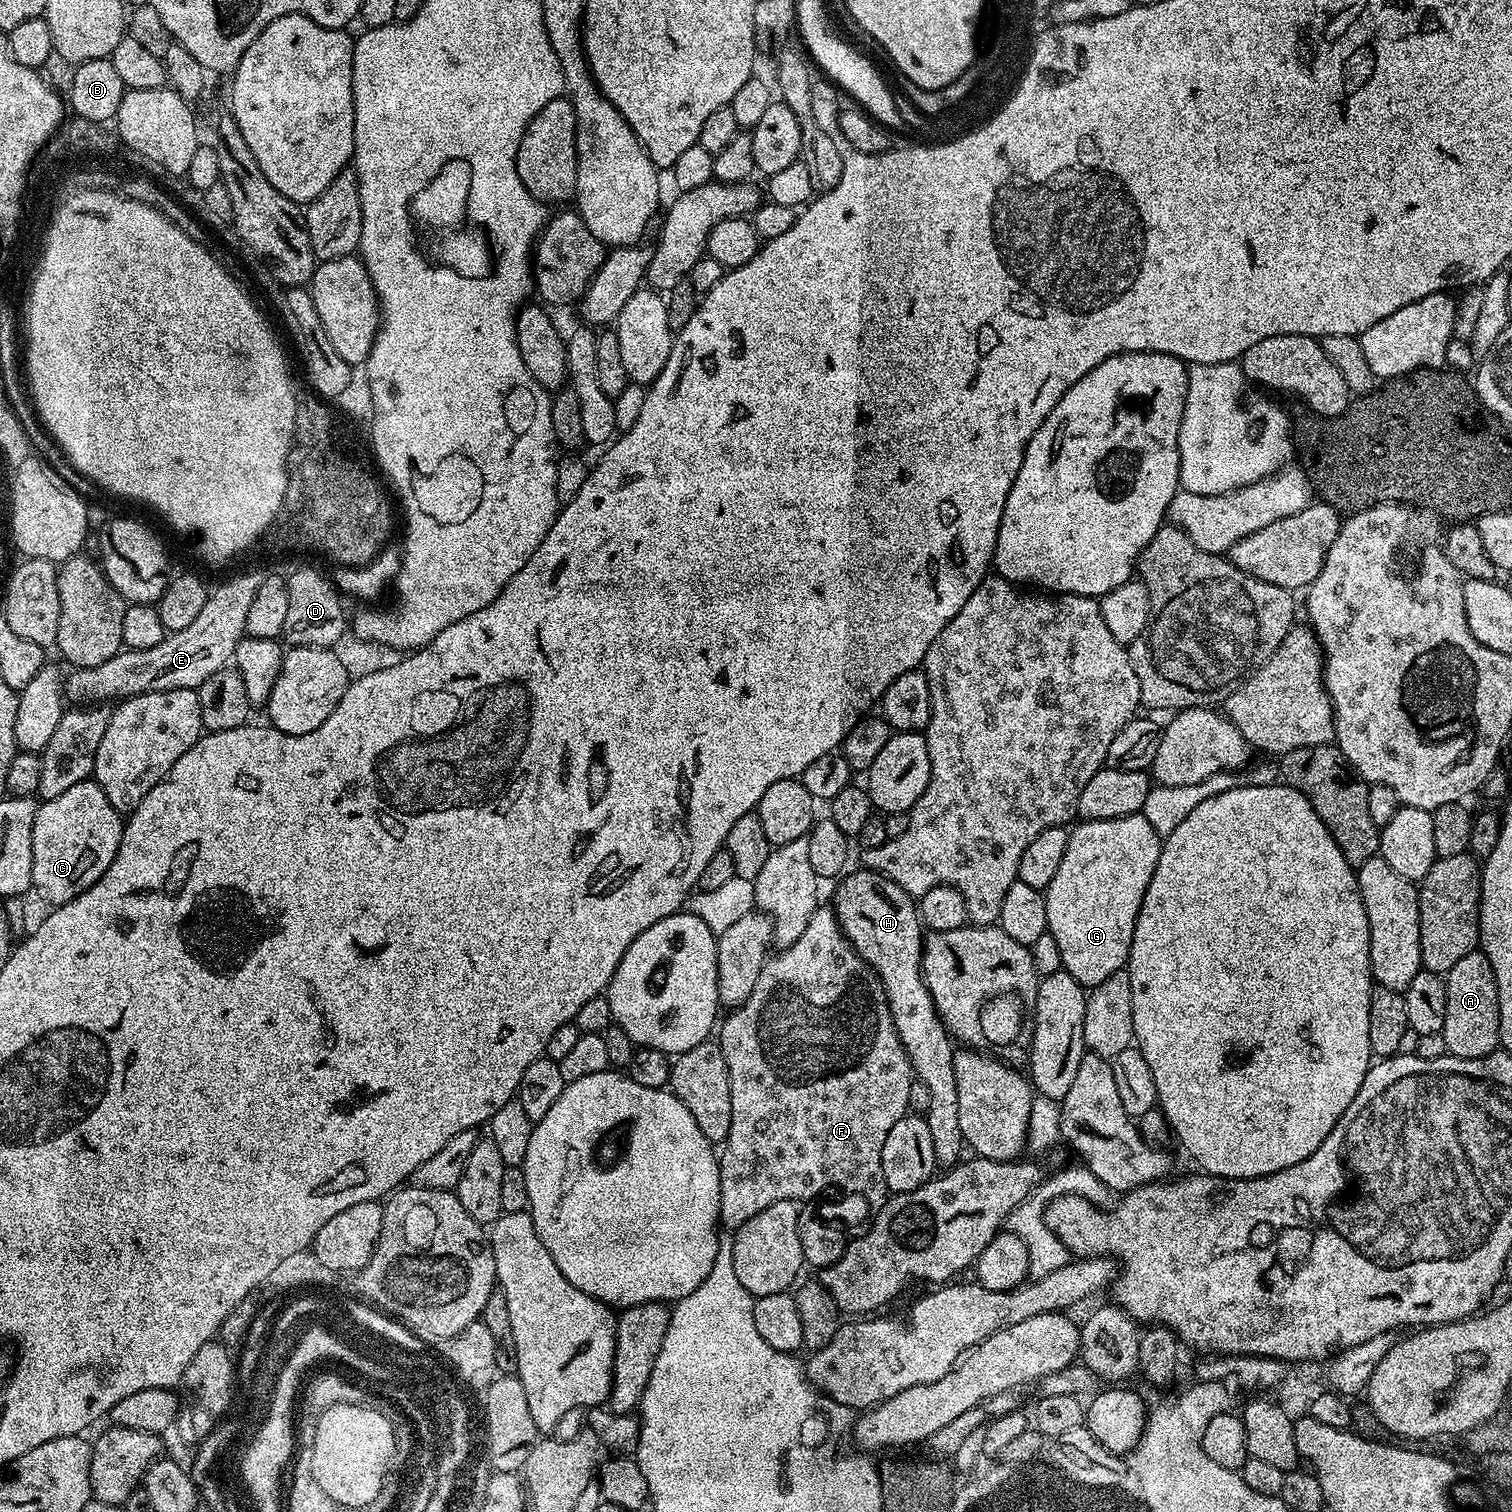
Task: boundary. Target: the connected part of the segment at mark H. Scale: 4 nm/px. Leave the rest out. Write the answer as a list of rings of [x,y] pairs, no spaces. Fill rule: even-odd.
[[[849,871],[839,881],[841,884],[836,888],[836,897],[830,901],[830,907],[836,913],[836,921],[844,931],[844,937],[852,943],[856,953],[876,971],[877,978],[882,982],[890,1006],[890,1014],[894,1018],[894,1026],[898,1030],[898,1036],[906,1050],[908,1060],[912,1063],[915,1079],[921,1080],[926,1090],[930,1090],[930,1106],[926,1119],[930,1126],[930,1139],[934,1142],[934,1158],[941,1169],[954,1168],[961,1163],[965,1155],[963,1152],[966,1152],[962,1126],[958,1122],[958,1086],[954,1082],[954,1058],[952,1057],[954,1041],[944,1029],[942,1018],[930,998],[930,990],[924,981],[924,969],[920,967],[920,955],[926,947],[926,942],[925,939],[923,941],[920,938],[922,925],[918,904],[906,890],[902,890],[902,886],[890,882],[890,878],[877,872],[859,871]]]

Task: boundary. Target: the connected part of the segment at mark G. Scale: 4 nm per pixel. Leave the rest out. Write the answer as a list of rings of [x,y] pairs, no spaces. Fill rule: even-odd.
[[[1142,814],[1109,820],[1086,820],[1077,825],[1076,829],[1073,827],[1069,831],[1066,854],[1044,892],[1044,901],[1048,932],[1054,942],[1058,942],[1063,971],[1071,974],[1085,990],[1091,990],[1128,963],[1138,910],[1142,906],[1146,886],[1150,886],[1150,878],[1158,866],[1162,838]]]

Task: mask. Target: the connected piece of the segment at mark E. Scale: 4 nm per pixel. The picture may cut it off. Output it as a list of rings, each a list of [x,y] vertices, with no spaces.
[[[244,572],[217,588],[213,587],[206,598],[206,606],[202,606],[202,611],[195,616],[194,622],[190,622],[190,626],[182,630],[167,633],[164,640],[158,642],[158,646],[150,646],[150,650],[121,650],[114,658],[110,658],[110,662],[102,662],[102,666],[69,671],[69,676],[67,673],[64,680],[67,699],[80,700],[76,702],[116,702],[121,698],[141,696],[147,692],[179,688],[199,689],[200,684],[210,678],[210,674],[229,667],[230,661],[235,657],[238,642],[246,635],[246,614],[250,614],[250,606],[254,603],[254,594],[258,594],[261,579],[261,573]]]

